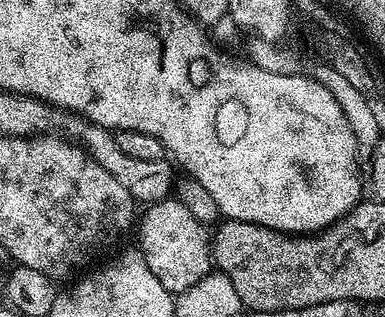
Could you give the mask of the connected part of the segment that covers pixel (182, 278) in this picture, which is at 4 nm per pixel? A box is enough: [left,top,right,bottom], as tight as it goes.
[137,197,213,293]

